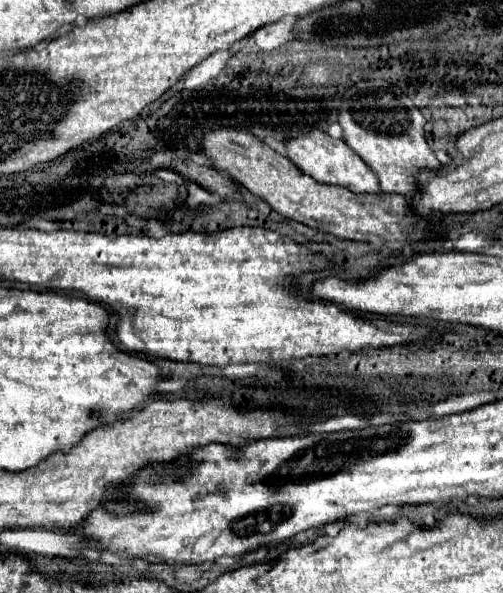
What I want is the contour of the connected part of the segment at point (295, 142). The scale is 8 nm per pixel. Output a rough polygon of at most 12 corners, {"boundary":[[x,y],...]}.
{"boundary":[[327,133],[285,143],[287,157],[315,181],[379,193],[371,167]]}

